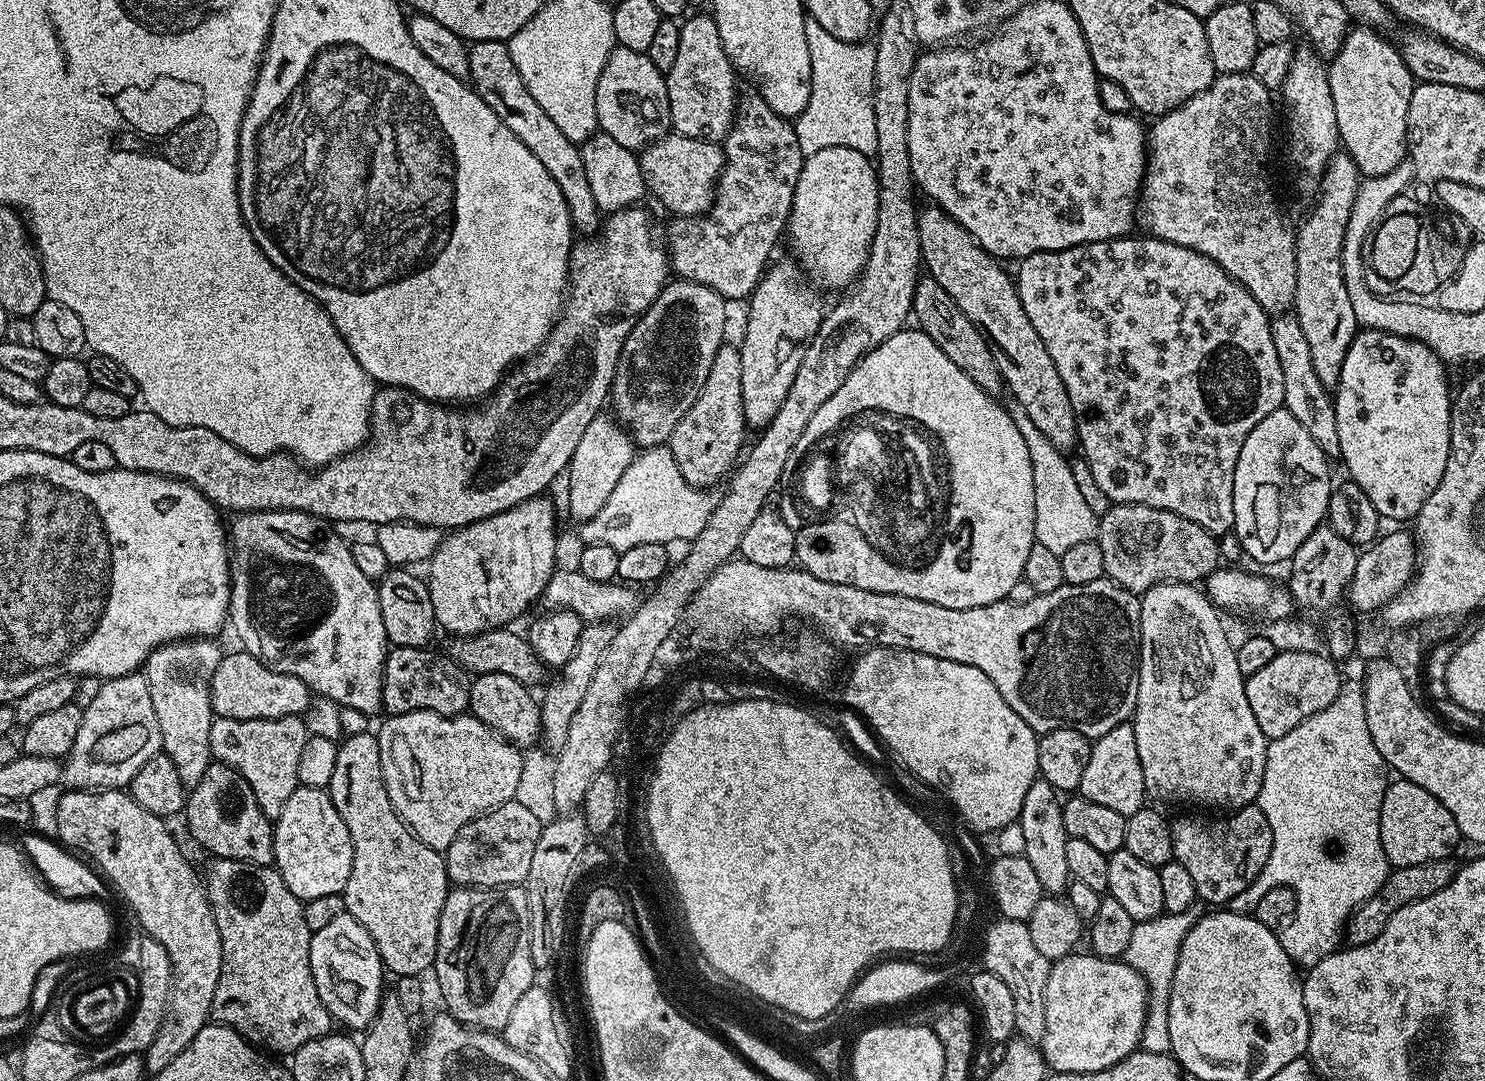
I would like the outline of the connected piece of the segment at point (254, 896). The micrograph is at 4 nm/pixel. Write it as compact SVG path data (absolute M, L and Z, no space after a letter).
M213 859L213 864L208 868L208 880L206 876L206 891L208 901L212 907L214 918L218 922L218 934L222 938L222 970L218 978L218 990L214 990L214 1002L212 1003L212 1020L217 1024L225 1024L227 1028L233 1028L243 1040L250 1044L255 1044L261 1050L269 1053L285 1052L291 1054L298 1051L306 1042L314 1042L318 1038L329 1035L333 1031L334 1021L332 1015L326 1010L322 998L318 998L318 986L314 986L314 974L310 970L310 942L312 941L312 931L306 926L304 917L304 905L282 882L280 873L275 867L266 865L256 865L249 861Z

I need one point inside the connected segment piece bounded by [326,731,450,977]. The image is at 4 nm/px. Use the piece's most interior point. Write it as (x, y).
(397, 887)

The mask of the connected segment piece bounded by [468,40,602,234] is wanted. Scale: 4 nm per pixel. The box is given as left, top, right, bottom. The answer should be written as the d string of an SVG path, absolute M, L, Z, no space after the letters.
M477 40L469 47L470 86L480 95L482 102L526 142L526 150L546 166L550 178L558 182L558 190L562 190L562 198L566 198L566 206L570 210L572 227L580 234L596 234L602 227L602 213L598 202L594 202L594 193L590 190L590 182L586 179L586 166L582 166L582 154L577 144L570 142L562 130L550 119L550 114L534 102L530 90L526 90L526 82L522 82L522 74L518 74L518 66L514 66L514 58L510 58L507 43L502 40Z

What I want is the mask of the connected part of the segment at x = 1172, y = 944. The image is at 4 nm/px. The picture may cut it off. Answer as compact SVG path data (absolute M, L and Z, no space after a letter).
M1195 911L1182 914L1170 914L1142 920L1134 926L1134 934L1123 954L1123 961L1134 970L1140 972L1140 977L1148 987L1148 1009L1146 1022L1142 1026L1140 1048L1144 1050L1170 1049L1170 990L1174 986L1174 970L1178 966L1178 954L1186 934L1196 925L1198 916Z

